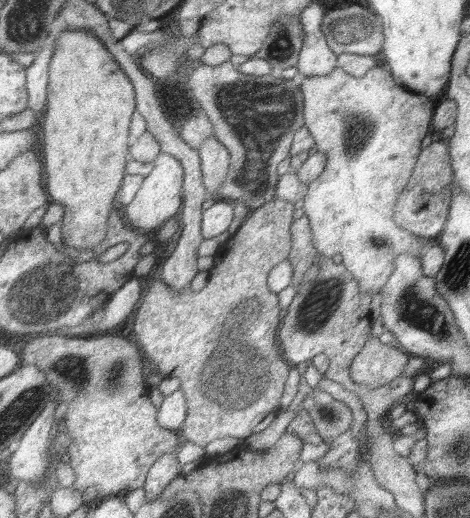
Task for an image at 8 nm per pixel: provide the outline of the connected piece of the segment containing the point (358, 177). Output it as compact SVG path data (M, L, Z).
M376 64L360 80L336 66L330 74L302 76L298 82L304 98L304 126L314 138L318 152L326 154L322 174L308 184L308 192L302 198L302 210L310 220L314 246L318 254L324 254L326 258L342 254L342 264L358 280L360 294L380 294L382 284L392 272L392 260L400 252L410 252L416 256L420 252L420 238L396 226L392 212L398 194L410 180L418 154L422 152L420 140L426 136L428 126L432 126L436 102L420 98L418 94L398 86L386 64Z

